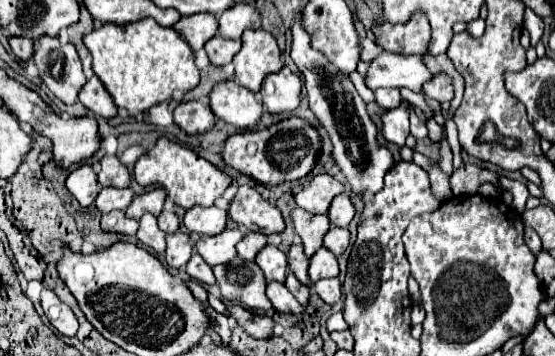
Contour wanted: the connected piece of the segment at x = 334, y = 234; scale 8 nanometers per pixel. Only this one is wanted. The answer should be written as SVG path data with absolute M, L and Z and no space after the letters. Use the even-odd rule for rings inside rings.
M333 227L333 229L329 229L329 233L325 235L325 247L327 247L329 251L333 251L333 253L339 257L339 255L347 249L349 239L351 239L349 229L339 229L339 227Z

